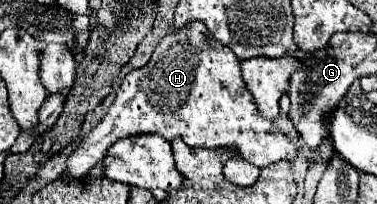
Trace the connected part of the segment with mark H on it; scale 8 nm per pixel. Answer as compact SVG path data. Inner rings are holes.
M192 21L192 25L184 25L184 29L166 35L154 49L150 61L122 79L114 103L102 121L70 153L66 169L58 179L84 177L104 159L114 141L142 133L160 133L168 141L182 137L190 147L234 147L242 159L256 167L268 167L280 159L296 159L294 143L272 121L260 117L252 93L248 93L244 85L240 59L232 49L218 43L200 21Z

